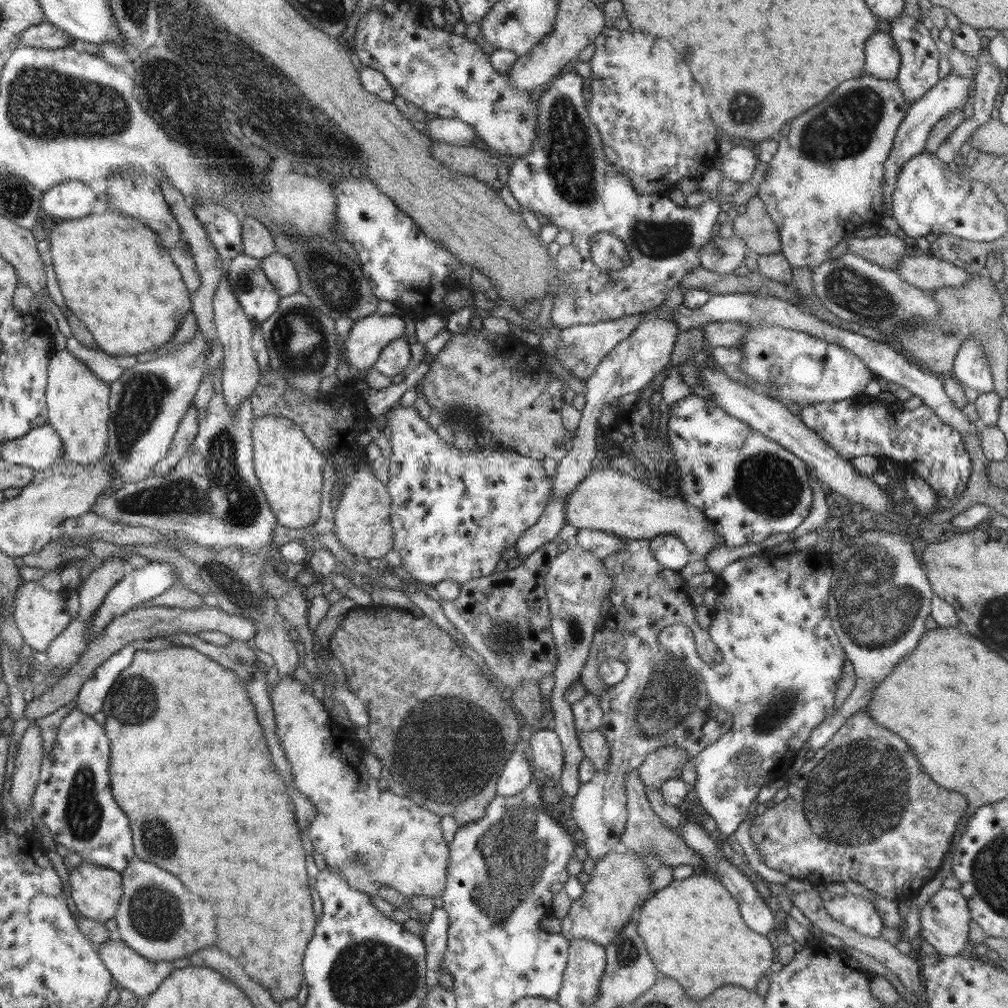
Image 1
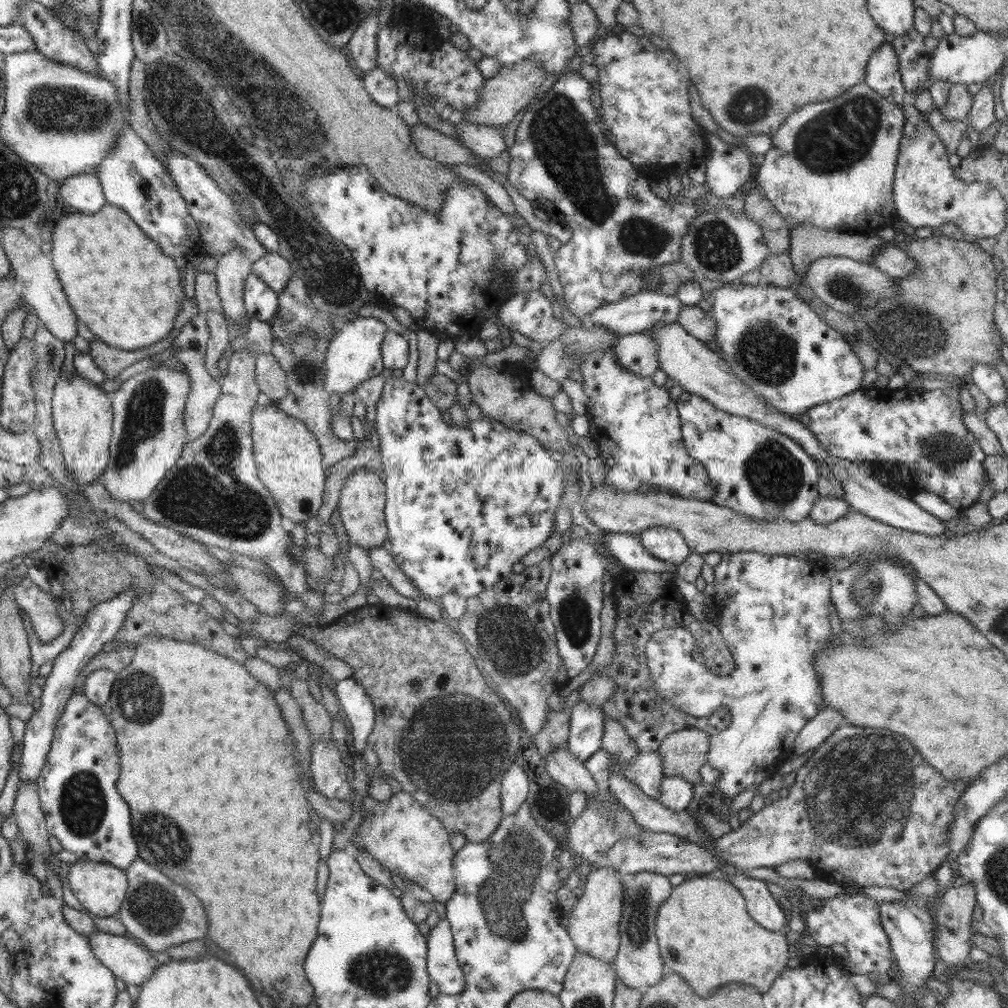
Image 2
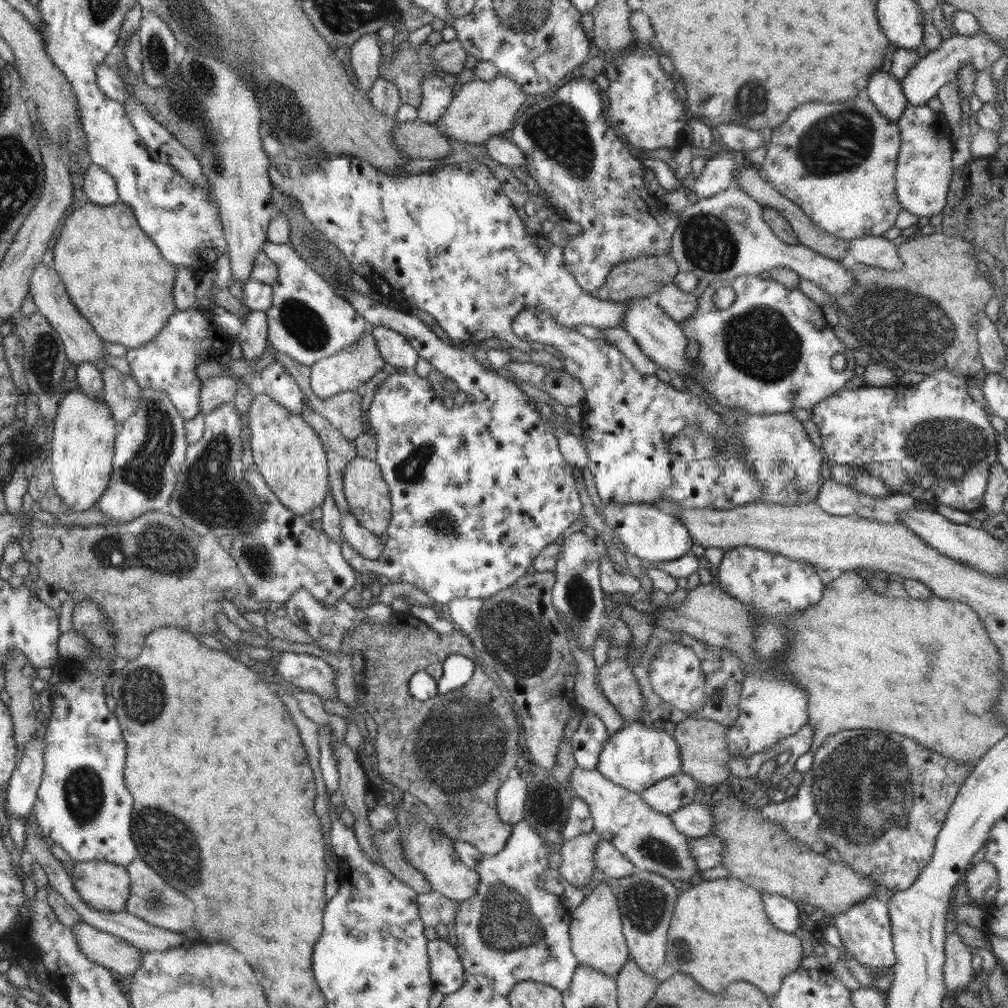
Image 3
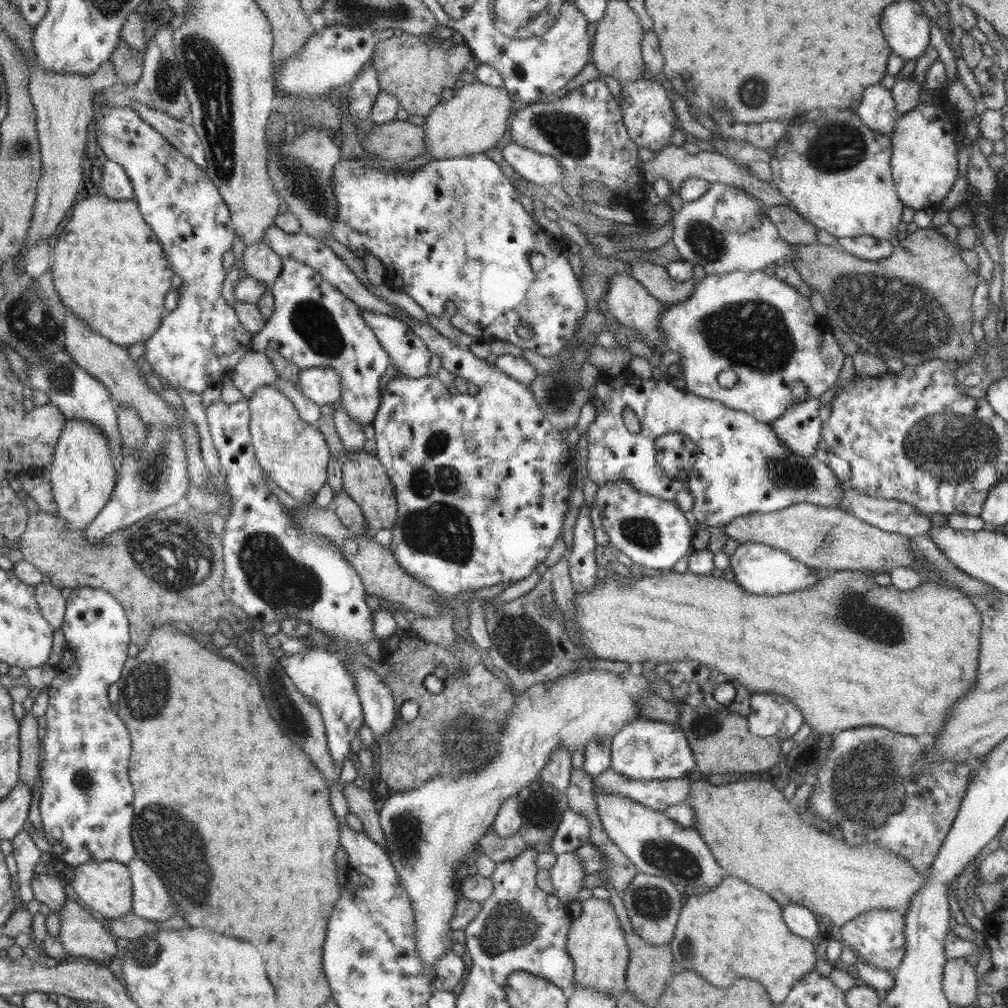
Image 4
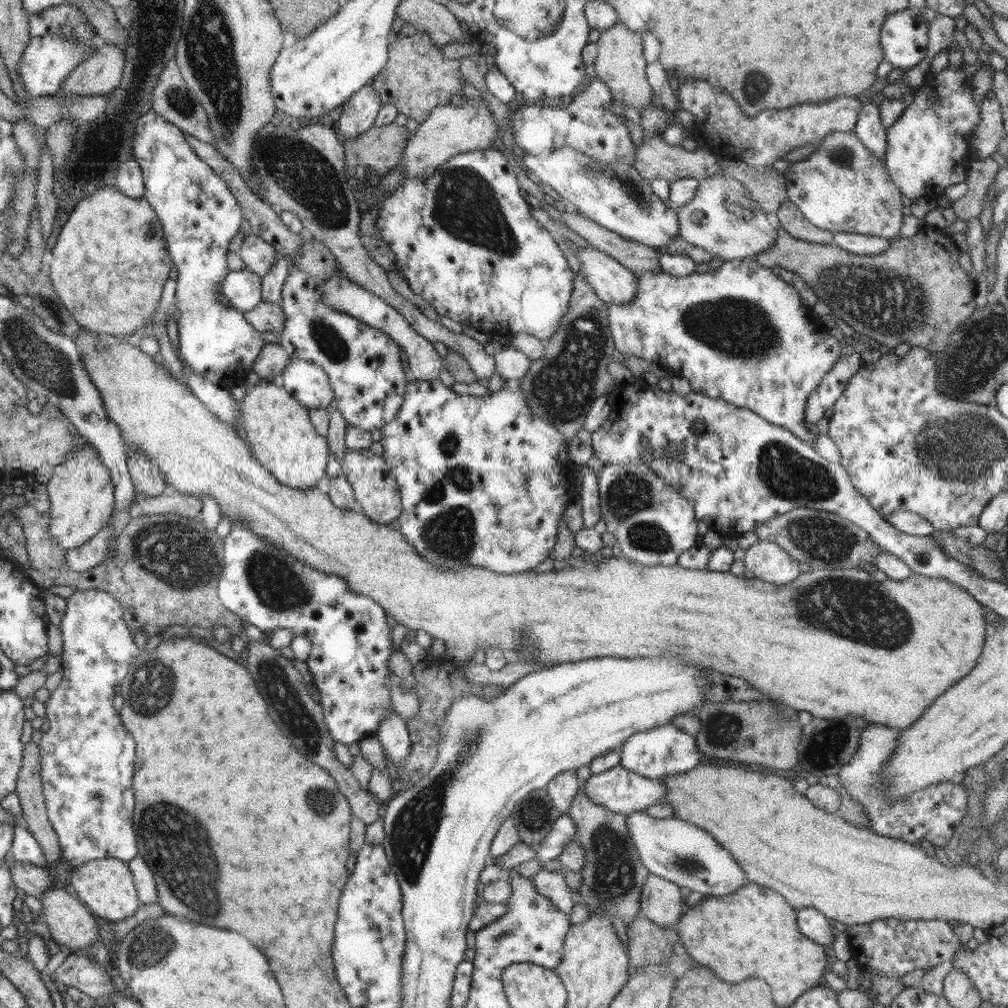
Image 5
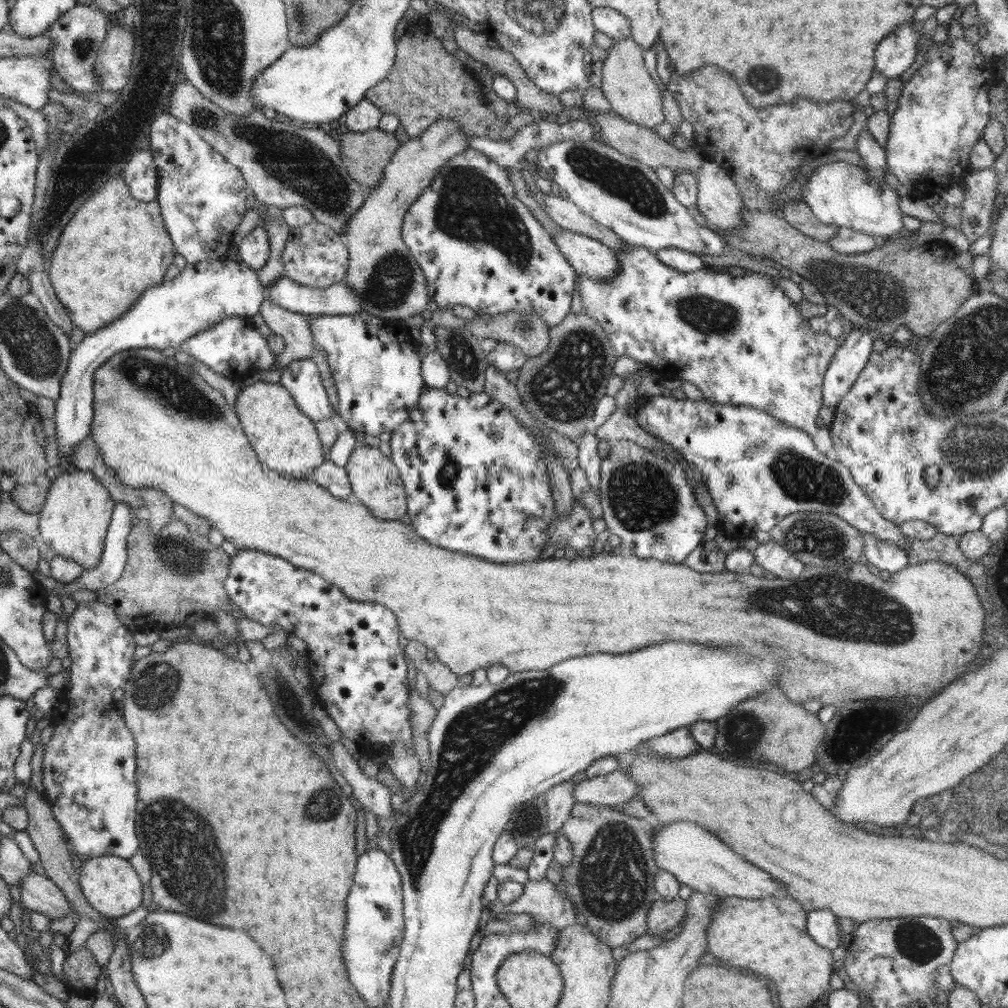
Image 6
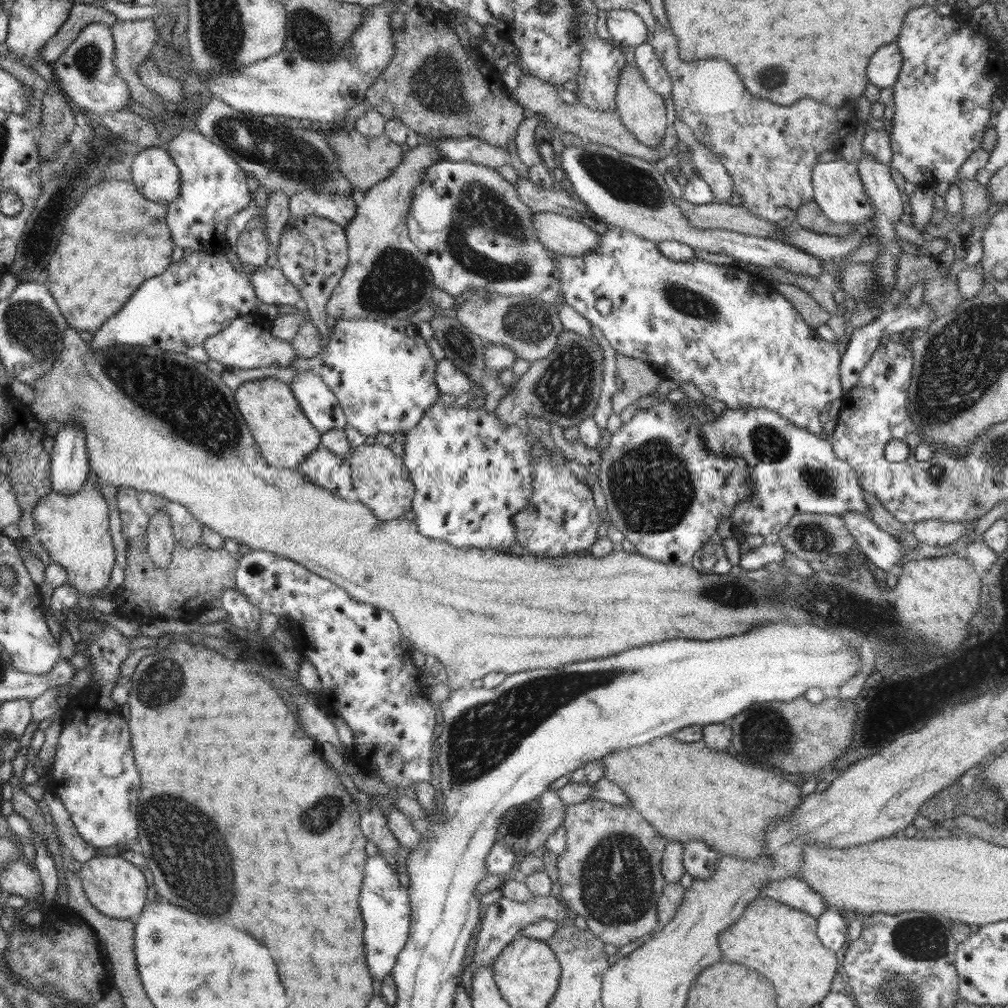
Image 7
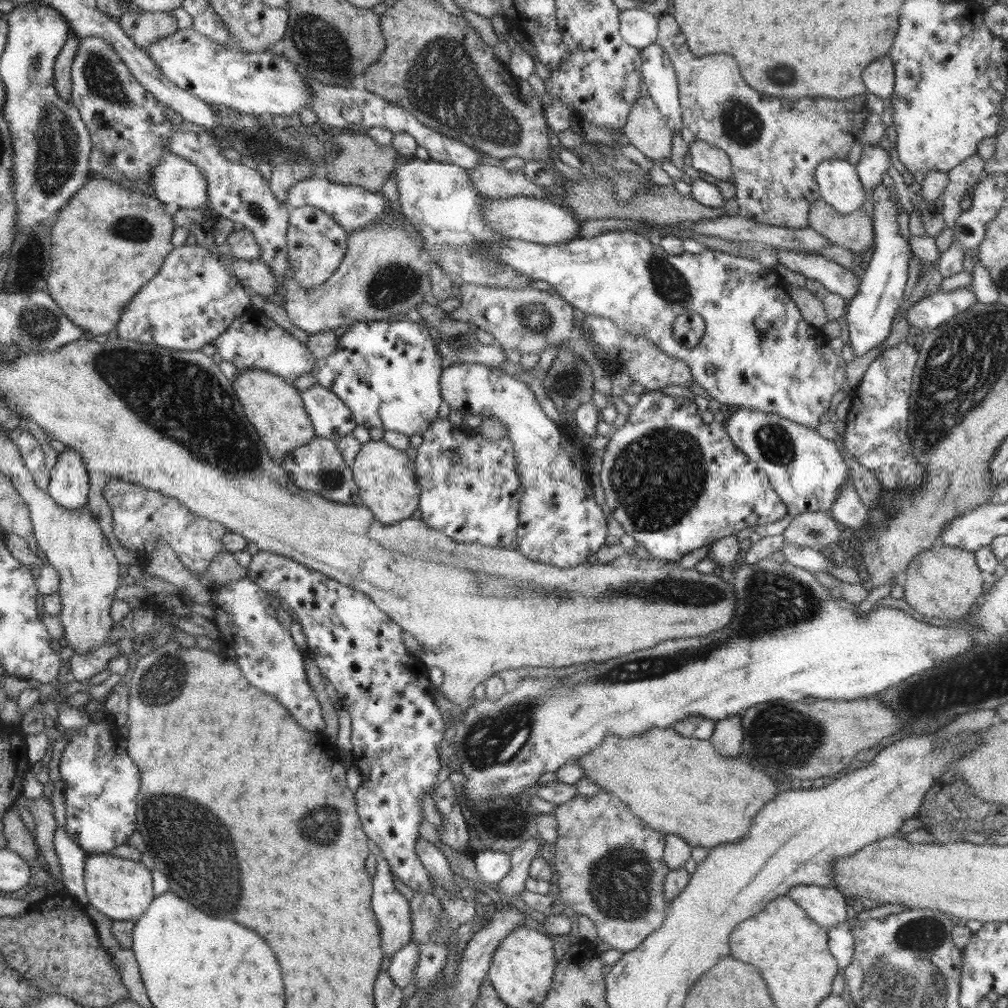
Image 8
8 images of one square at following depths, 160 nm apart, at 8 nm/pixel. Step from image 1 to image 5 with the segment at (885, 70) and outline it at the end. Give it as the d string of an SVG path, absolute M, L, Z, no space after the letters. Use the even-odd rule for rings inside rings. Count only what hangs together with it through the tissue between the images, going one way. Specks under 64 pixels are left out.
M869 98L864 102L857 116L857 123L853 130L863 145L876 158L882 159L886 152L887 128L884 128L879 106Z

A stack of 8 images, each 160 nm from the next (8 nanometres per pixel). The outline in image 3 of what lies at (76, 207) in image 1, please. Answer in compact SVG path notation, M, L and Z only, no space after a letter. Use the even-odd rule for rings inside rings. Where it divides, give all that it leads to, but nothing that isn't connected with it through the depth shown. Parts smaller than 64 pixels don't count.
M90 164L82 182L82 190L88 201L100 206L112 205L119 201L116 181L107 170L97 164Z

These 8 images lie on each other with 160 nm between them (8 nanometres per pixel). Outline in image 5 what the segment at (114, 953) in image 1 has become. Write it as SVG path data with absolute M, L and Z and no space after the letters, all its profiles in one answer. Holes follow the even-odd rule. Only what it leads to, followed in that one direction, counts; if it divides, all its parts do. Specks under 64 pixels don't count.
M52 888L44 892L40 898L43 904L43 914L46 916L46 924L53 936L53 940L58 944L63 944L72 950L72 953L87 952L89 946L98 942L97 917L93 915L87 906L74 896L65 892L61 888Z

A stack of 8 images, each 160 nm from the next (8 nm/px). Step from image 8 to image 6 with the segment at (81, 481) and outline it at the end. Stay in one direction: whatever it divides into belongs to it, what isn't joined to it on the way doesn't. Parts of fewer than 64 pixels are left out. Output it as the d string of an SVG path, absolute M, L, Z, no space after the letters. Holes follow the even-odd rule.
M221 259L218 263L214 261L202 261L194 265L187 264L181 274L170 282L162 282L160 285L152 286L152 289L144 291L136 303L114 322L101 327L94 333L88 333L71 352L69 363L64 373L58 404L55 406L54 421L59 444L60 468L64 472L75 469L71 464L75 446L86 437L91 436L91 424L93 421L93 376L95 370L104 364L111 356L122 350L133 348L151 348L163 352L170 352L184 344L184 340L202 333L216 326L218 322L226 317L247 317L258 314L262 302L266 298L266 287L260 283L257 272L242 262L232 262L230 259Z

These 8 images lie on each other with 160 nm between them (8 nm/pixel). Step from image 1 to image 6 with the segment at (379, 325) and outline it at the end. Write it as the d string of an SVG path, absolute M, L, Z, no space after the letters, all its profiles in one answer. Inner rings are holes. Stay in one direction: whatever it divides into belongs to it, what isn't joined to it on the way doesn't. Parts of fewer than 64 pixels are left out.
M311 358L290 361L280 370L280 384L288 390L297 408L314 422L336 415Z

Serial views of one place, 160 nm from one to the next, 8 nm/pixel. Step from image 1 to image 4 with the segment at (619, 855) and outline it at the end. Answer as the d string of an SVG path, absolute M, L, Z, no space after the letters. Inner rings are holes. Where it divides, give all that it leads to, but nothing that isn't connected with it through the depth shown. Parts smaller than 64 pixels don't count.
M591 897L581 902L582 912L576 920L571 921L567 936L568 954L572 957L574 965L574 978L576 987L592 987L603 993L618 998L627 988L625 985L626 971L629 963L629 948L620 926L615 909L610 902Z

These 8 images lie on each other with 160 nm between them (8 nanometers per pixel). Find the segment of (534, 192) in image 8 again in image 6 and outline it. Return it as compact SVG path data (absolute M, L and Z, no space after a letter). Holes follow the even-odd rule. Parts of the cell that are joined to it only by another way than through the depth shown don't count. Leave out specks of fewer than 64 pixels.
M546 195L542 205L548 216L558 224L559 228L583 234L604 243L616 252L627 242L622 240L612 229L606 228L596 219L584 214L570 199Z

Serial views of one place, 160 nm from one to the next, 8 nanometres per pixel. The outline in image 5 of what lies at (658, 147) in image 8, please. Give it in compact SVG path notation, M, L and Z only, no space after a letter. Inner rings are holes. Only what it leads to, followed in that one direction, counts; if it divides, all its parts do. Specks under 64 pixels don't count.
M622 21L600 32L598 56L594 62L596 76L610 89L613 100L643 111L650 103L658 103L647 79L647 62L643 56L642 35L630 30Z

